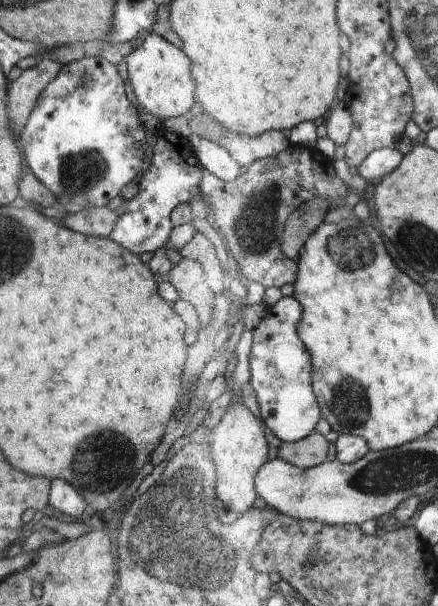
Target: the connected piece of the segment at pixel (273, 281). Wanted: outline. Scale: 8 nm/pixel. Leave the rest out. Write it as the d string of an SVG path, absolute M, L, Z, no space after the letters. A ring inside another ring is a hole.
M290 145L275 158L255 161L245 174L232 181L220 181L203 171L199 189L208 197L208 209L214 212L214 227L221 232L227 252L231 252L250 282L259 282L264 288L281 288L294 284L298 275L298 263L288 259L282 251L284 226L289 215L301 204L313 197L345 198L348 186L337 176L334 161L321 151ZM275 162L277 168L273 169Z

